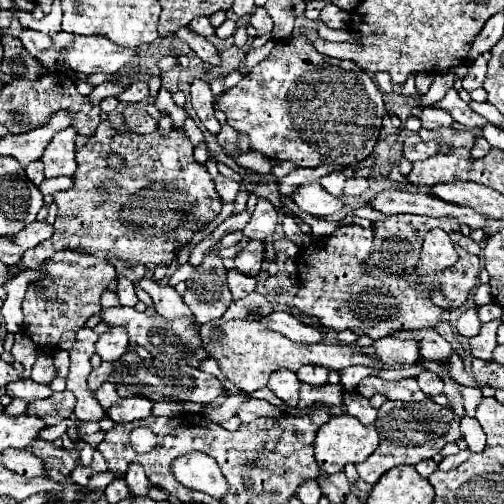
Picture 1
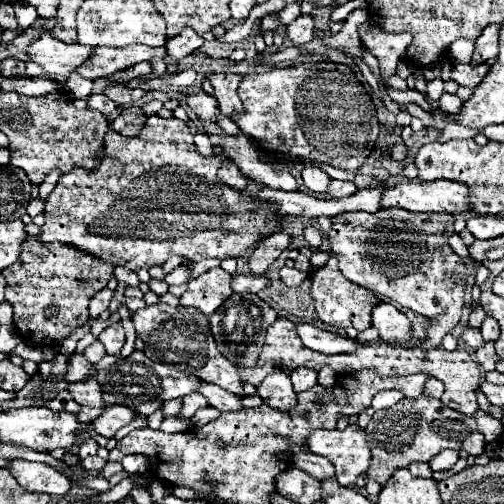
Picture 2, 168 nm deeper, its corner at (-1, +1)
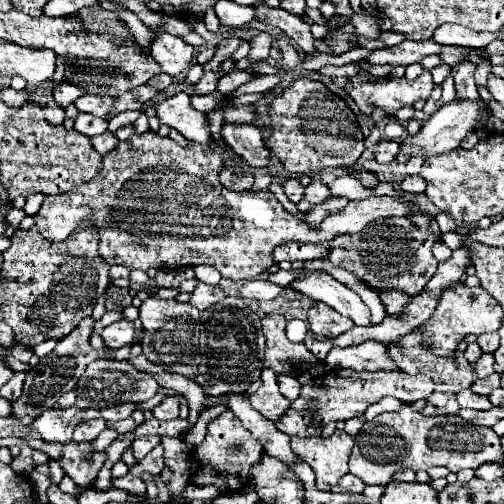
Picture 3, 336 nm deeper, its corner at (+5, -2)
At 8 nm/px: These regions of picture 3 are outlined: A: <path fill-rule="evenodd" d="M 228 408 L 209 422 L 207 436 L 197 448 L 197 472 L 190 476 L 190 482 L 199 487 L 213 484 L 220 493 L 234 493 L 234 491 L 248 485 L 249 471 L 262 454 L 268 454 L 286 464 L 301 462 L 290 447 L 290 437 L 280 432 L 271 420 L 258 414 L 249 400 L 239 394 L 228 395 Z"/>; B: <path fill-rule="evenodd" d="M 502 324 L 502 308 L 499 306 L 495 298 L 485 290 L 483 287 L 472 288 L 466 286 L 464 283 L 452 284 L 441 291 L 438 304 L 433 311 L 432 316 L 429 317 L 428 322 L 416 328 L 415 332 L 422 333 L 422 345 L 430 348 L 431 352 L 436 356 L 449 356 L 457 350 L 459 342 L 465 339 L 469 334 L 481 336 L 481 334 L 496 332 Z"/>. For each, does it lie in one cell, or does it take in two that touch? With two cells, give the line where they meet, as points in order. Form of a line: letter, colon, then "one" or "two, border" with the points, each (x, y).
A: two, border (229, 409), (259, 442), (264, 452)
B: one

